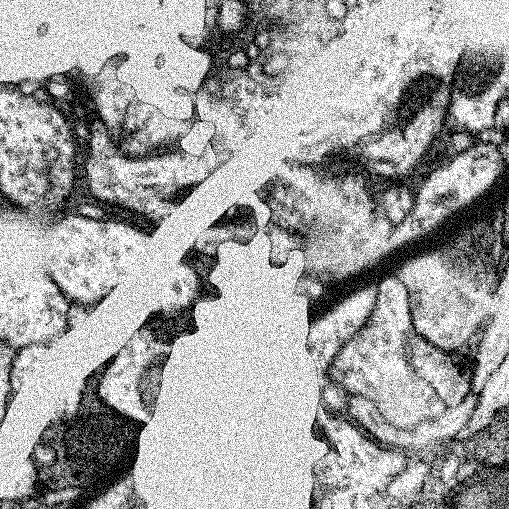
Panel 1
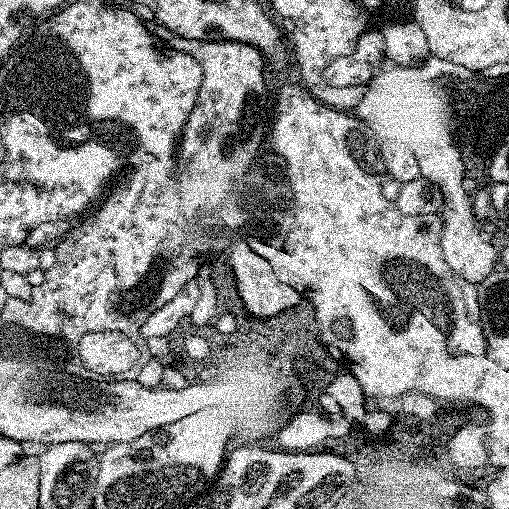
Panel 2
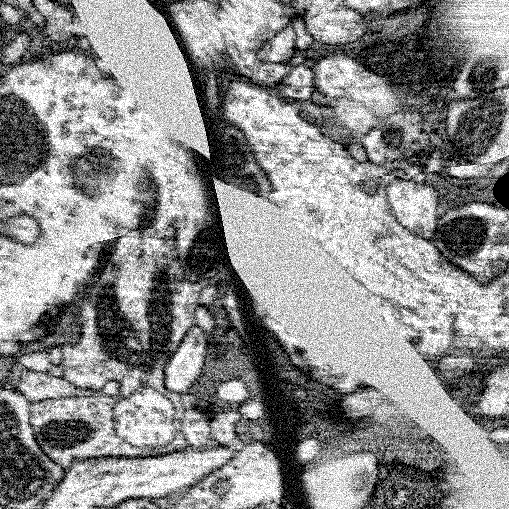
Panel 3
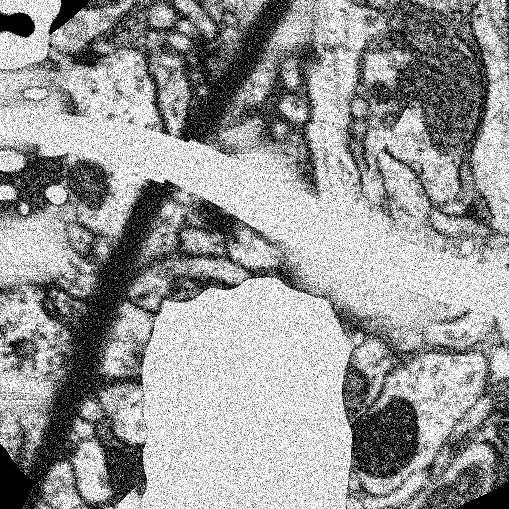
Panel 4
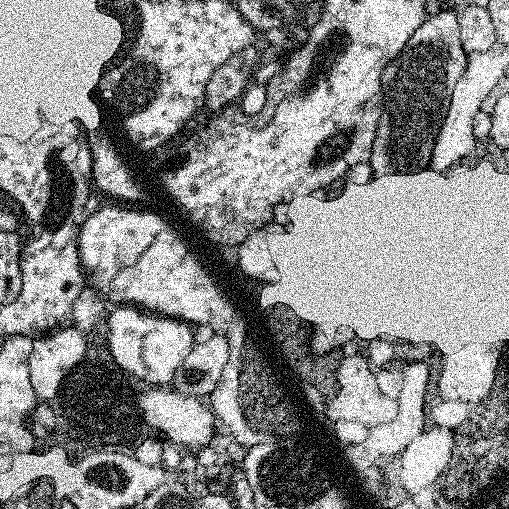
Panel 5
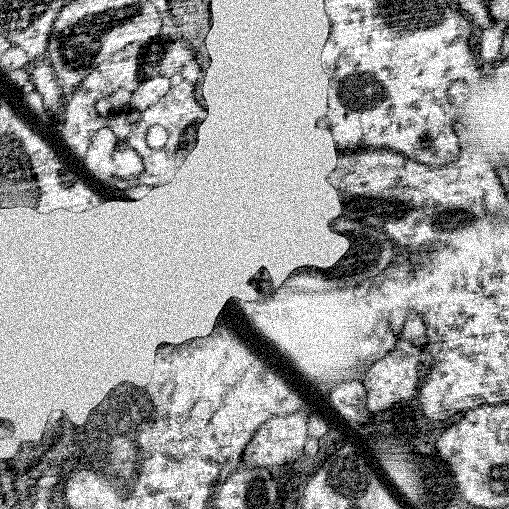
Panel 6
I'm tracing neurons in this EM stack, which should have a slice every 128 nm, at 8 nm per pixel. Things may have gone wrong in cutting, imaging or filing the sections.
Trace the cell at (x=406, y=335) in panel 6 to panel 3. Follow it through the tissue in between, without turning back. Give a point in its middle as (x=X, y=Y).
(x=282, y=49)

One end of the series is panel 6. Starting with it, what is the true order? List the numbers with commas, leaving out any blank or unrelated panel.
6, 3, 2, 5, 4, 1

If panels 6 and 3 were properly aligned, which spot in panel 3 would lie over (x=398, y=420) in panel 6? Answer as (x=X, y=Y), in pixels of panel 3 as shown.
(x=377, y=61)

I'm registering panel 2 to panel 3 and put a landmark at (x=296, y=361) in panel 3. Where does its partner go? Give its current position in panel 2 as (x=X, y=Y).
(x=334, y=337)

